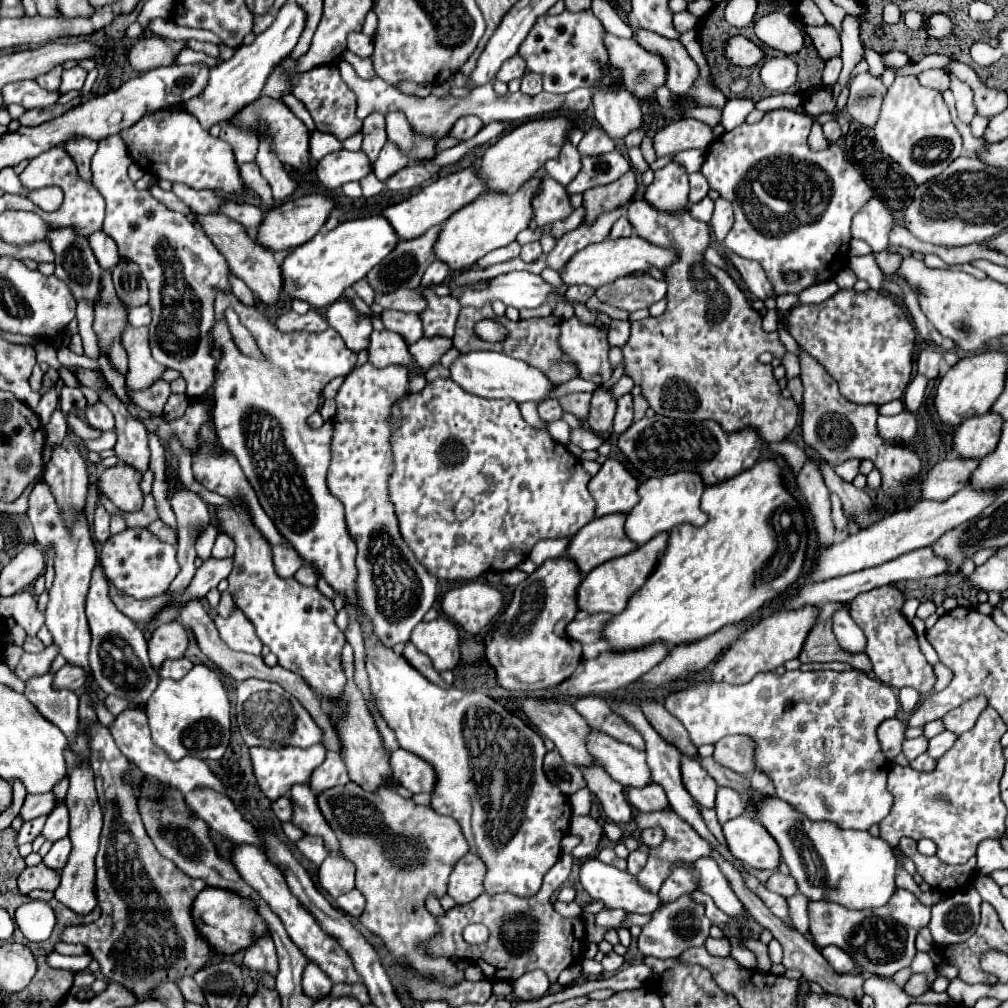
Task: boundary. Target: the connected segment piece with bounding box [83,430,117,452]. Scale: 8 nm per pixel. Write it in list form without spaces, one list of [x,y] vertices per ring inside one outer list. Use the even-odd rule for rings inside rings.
[[[103,432],[97,440],[83,440],[83,446],[87,450],[93,450],[93,452],[103,452],[103,450],[109,450],[115,446],[115,432]]]

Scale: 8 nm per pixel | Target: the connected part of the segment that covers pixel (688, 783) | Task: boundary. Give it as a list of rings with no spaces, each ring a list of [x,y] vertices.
[[[683,756],[681,758],[681,778],[683,778],[685,790],[689,790],[689,794],[693,796],[693,800],[697,800],[699,804],[703,804],[707,808],[713,808],[715,806],[717,784],[699,766],[699,762],[695,762],[693,758]]]

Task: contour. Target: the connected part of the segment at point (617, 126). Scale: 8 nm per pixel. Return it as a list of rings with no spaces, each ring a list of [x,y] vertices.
[[[611,84],[593,90],[593,112],[611,138],[625,138],[627,132],[639,128],[643,122],[641,108],[625,86]]]

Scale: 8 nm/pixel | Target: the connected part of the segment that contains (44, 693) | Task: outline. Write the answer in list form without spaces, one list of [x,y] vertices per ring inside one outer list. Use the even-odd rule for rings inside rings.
[[[45,674],[29,680],[25,684],[25,696],[41,712],[41,716],[45,716],[49,722],[53,722],[65,732],[65,736],[69,738],[69,746],[65,750],[67,768],[73,768],[77,764],[77,756],[71,752],[71,744],[79,722],[79,716],[77,716],[79,700],[77,700],[77,694],[71,690],[53,690],[51,680],[53,680],[53,674]]]

